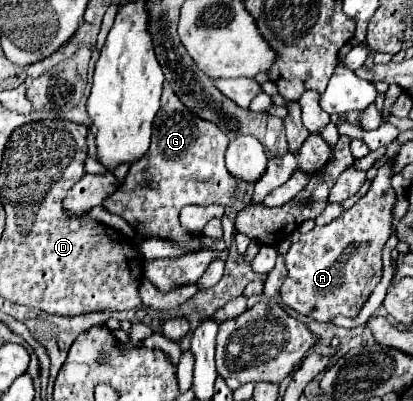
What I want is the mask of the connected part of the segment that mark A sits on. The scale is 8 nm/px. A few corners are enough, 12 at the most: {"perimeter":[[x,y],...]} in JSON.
{"perimeter":[[395,157],[285,255],[281,301],[357,317],[393,233]]}

